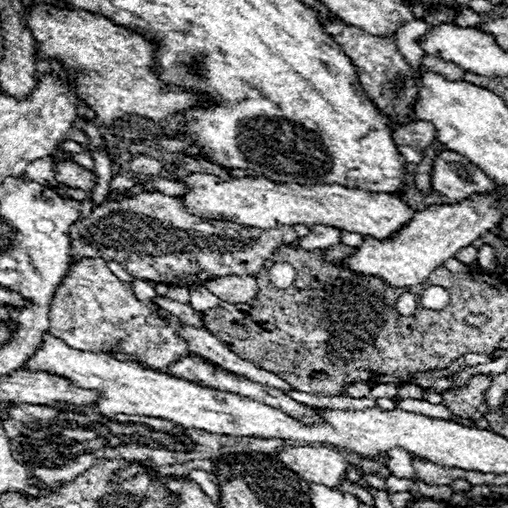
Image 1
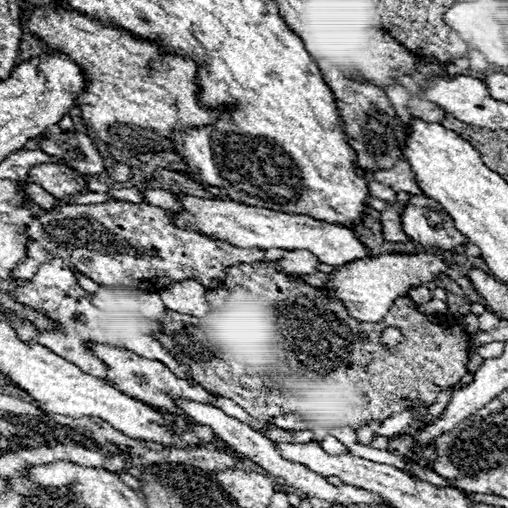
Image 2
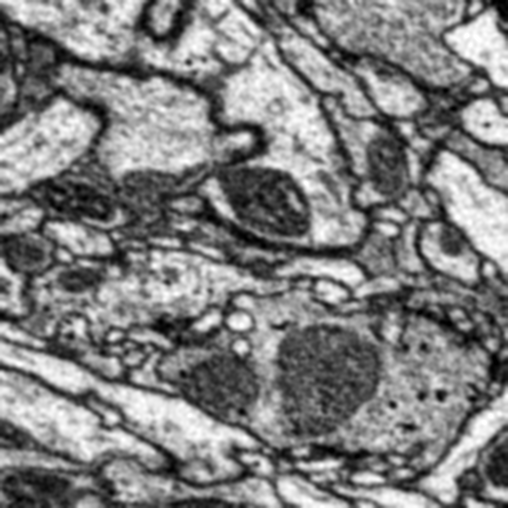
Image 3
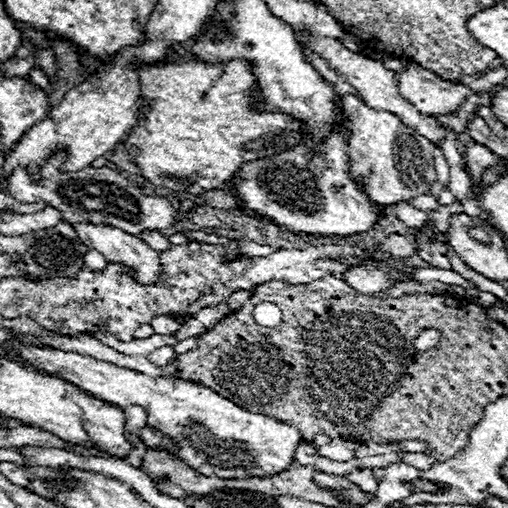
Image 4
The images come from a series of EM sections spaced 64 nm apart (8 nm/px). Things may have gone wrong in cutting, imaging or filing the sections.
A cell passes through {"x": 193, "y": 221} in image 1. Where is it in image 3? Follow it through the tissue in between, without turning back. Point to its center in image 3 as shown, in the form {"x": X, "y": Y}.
{"x": 159, "y": 285}

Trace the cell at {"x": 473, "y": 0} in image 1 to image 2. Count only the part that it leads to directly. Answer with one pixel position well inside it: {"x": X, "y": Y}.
{"x": 477, "y": 62}

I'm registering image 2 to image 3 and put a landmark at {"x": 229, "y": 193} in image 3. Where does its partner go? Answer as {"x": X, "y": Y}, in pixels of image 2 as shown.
{"x": 219, "y": 156}

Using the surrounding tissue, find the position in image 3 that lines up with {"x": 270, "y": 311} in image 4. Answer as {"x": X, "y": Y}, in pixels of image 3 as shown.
{"x": 244, "y": 320}

